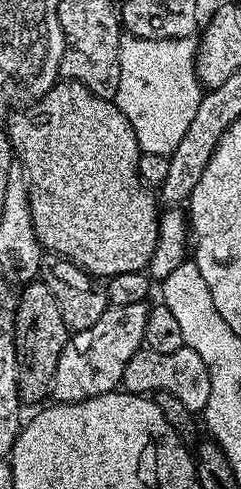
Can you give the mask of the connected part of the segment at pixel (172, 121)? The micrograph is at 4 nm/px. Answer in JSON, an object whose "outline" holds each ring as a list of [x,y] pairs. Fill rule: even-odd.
{"outline":[[[122,38],[120,44],[120,88],[113,101],[124,112],[126,119],[132,124],[136,136],[142,134],[138,143],[142,154],[169,155],[171,150],[180,144],[184,132],[188,132],[188,124],[192,124],[192,116],[196,116],[196,108],[200,104],[204,90],[194,73],[194,55],[196,42],[188,38]]]}

